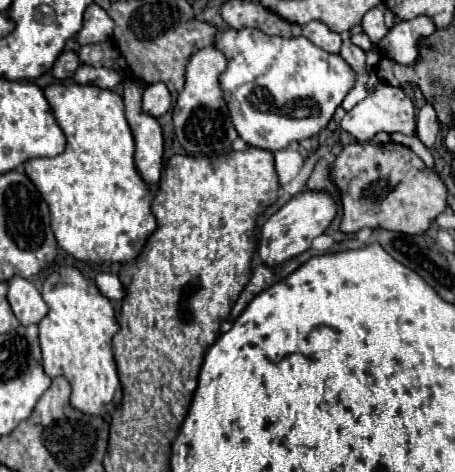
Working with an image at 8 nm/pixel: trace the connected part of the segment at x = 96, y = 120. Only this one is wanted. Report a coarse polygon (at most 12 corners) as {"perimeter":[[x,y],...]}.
{"perimeter":[[44,95],[66,135],[24,173],[58,245],[134,261],[154,233],[122,97]]}

